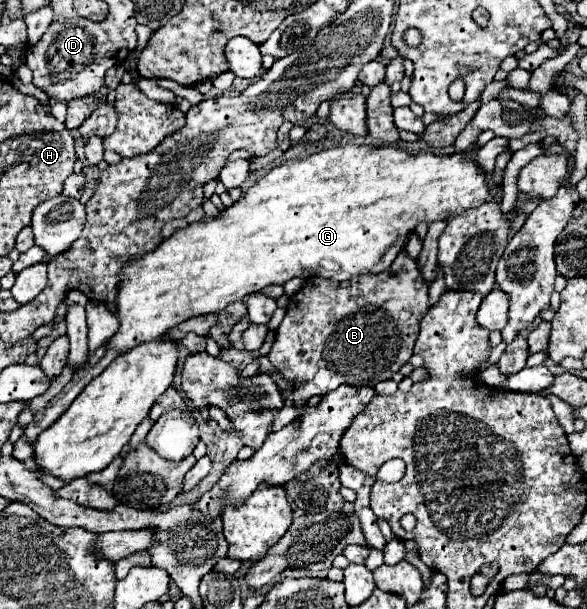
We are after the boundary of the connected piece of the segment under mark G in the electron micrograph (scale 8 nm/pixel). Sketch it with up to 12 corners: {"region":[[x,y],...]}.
{"region":[[462,154],[286,160],[120,272],[132,350],[290,278],[390,268],[488,200]]}

